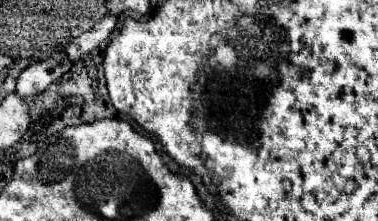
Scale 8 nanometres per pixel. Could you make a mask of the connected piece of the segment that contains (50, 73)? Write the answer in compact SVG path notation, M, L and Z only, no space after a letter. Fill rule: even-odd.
M58 52L48 60L36 62L28 66L26 70L20 72L18 84L16 84L16 94L26 100L30 96L36 96L44 92L52 82L56 82L64 72L68 72L72 62L68 60L66 52Z

